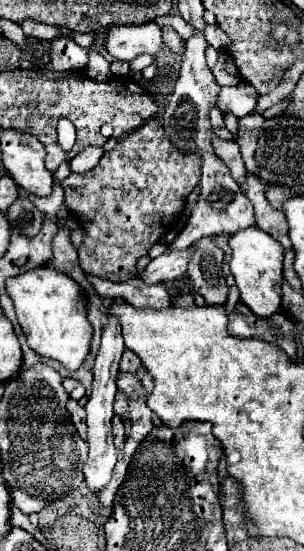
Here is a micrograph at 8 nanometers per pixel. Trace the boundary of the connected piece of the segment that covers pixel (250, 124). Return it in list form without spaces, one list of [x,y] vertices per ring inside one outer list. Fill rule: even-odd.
[[[251,113],[239,119],[239,133],[237,133],[237,145],[241,147],[241,157],[245,161],[245,167],[251,173],[257,173],[255,167],[255,143],[253,139],[257,139],[257,133],[261,129],[261,125],[266,119],[258,114]]]

